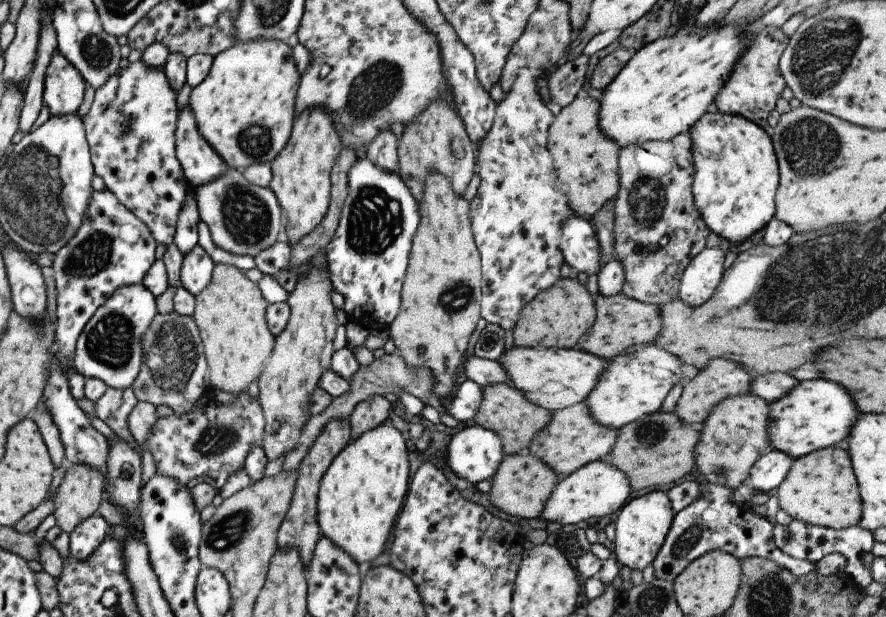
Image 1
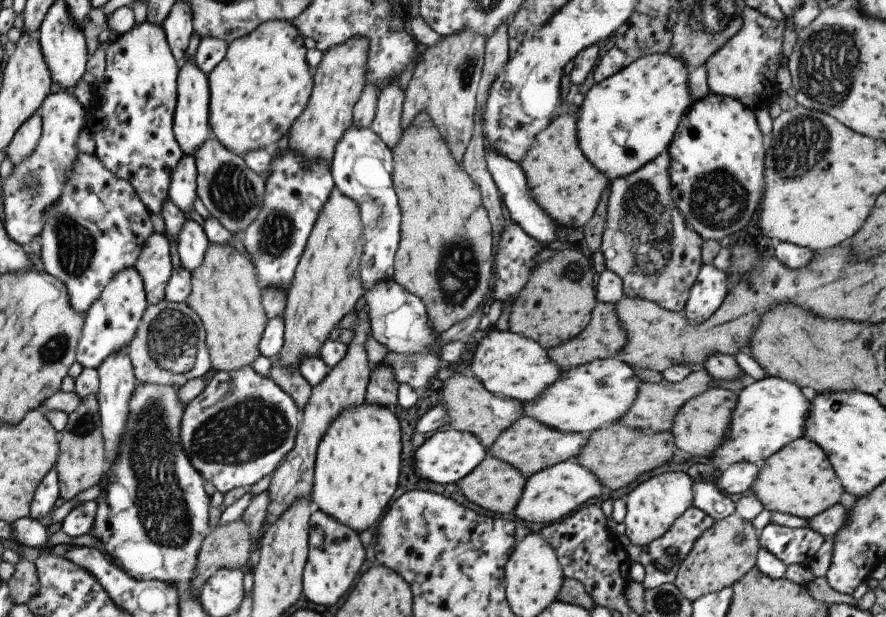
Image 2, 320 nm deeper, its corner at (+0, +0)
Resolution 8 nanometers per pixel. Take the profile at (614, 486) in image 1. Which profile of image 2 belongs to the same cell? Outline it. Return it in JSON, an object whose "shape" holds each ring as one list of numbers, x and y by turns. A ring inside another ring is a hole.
{"shape":[[567,460,537,471,526,477,520,497,513,507,512,514,517,523,537,522,537,524,554,523,570,515,577,506,585,504,587,500,598,500,601,494,599,481,575,460]]}

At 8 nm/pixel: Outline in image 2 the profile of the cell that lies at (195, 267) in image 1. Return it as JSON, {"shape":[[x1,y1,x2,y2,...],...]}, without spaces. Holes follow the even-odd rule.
{"shape":[[187,217,176,232,175,241,180,266,191,272,203,260,203,253,209,244,202,226]]}

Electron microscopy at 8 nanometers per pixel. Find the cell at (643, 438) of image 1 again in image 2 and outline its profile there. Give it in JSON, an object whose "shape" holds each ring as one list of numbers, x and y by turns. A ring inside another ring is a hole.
{"shape":[[615,420,606,428,597,427,587,435,586,443,580,448,575,462,591,472,601,486,617,490,630,485,639,474,661,466,676,453,673,435,669,431,633,431]]}

